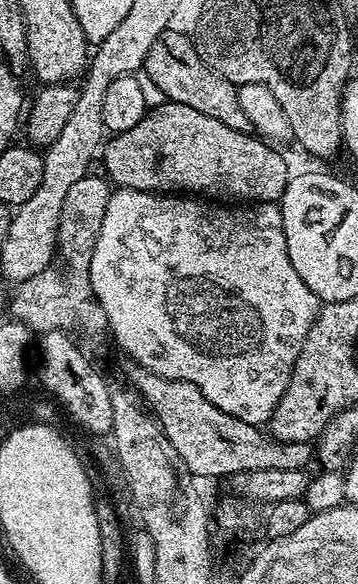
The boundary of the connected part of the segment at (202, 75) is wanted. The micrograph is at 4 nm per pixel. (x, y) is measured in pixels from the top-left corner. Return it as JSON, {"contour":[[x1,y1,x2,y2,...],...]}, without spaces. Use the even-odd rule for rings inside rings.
{"contour":[[168,29,163,35,156,37,156,43,152,45,152,49,148,49,148,57,142,63,142,71,155,83,156,89,160,89,163,100,188,105,213,117,215,121,228,125,228,129,249,132,250,122,240,106,239,84,208,69,208,65,200,61,200,53,194,47,193,38,174,30]]}

